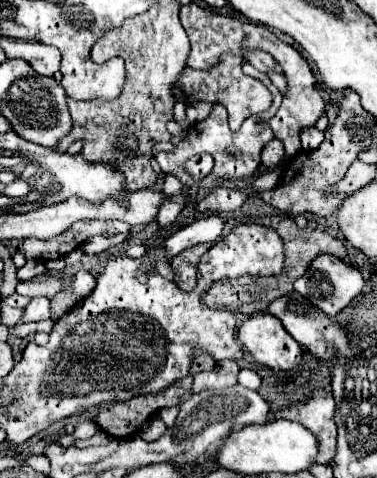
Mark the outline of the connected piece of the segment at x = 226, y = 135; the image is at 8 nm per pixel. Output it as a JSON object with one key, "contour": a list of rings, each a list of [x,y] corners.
{"contour":[[[244,63],[244,65],[242,65],[242,71],[244,71],[246,75],[250,75],[250,77],[258,79],[260,83],[264,83],[264,85],[268,87],[268,91],[270,91],[272,97],[274,97],[270,109],[264,111],[264,113],[260,113],[260,115],[248,117],[238,131],[230,131],[230,127],[228,127],[228,117],[226,117],[226,109],[216,105],[216,109],[212,109],[212,113],[210,113],[204,121],[188,127],[188,135],[186,135],[178,145],[174,145],[172,151],[162,151],[162,153],[156,155],[156,159],[158,159],[158,163],[160,163],[160,167],[162,167],[164,173],[172,173],[172,175],[176,175],[180,181],[184,181],[186,185],[192,187],[194,181],[192,181],[192,177],[188,175],[188,171],[184,169],[184,163],[186,163],[192,155],[198,155],[198,153],[204,153],[204,151],[214,157],[214,169],[212,169],[212,173],[210,173],[206,179],[198,181],[198,187],[214,189],[214,187],[222,185],[222,181],[230,181],[230,183],[232,183],[232,181],[238,181],[238,179],[248,179],[248,177],[252,177],[252,175],[256,173],[256,169],[258,169],[258,165],[260,165],[262,147],[264,147],[270,139],[274,139],[274,133],[272,133],[272,129],[268,127],[268,119],[274,117],[276,111],[278,111],[278,107],[280,107],[280,91],[270,83],[270,79],[266,77],[266,73],[256,71],[252,65]]]}

